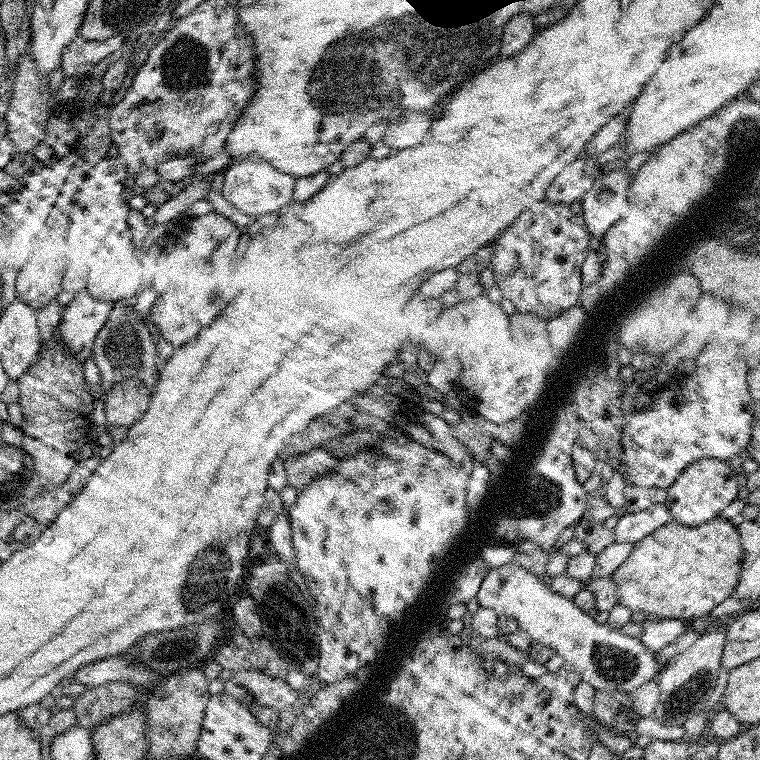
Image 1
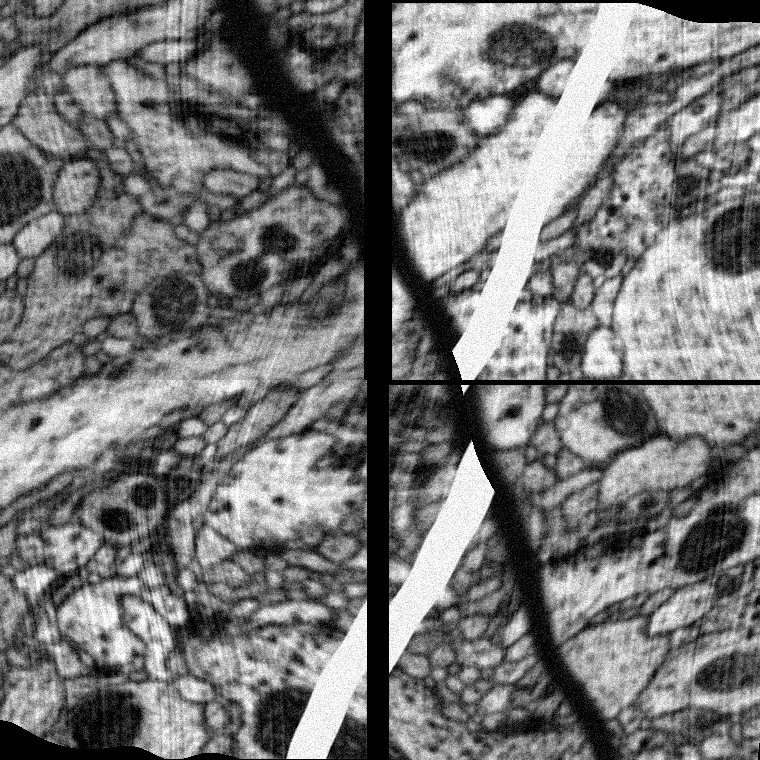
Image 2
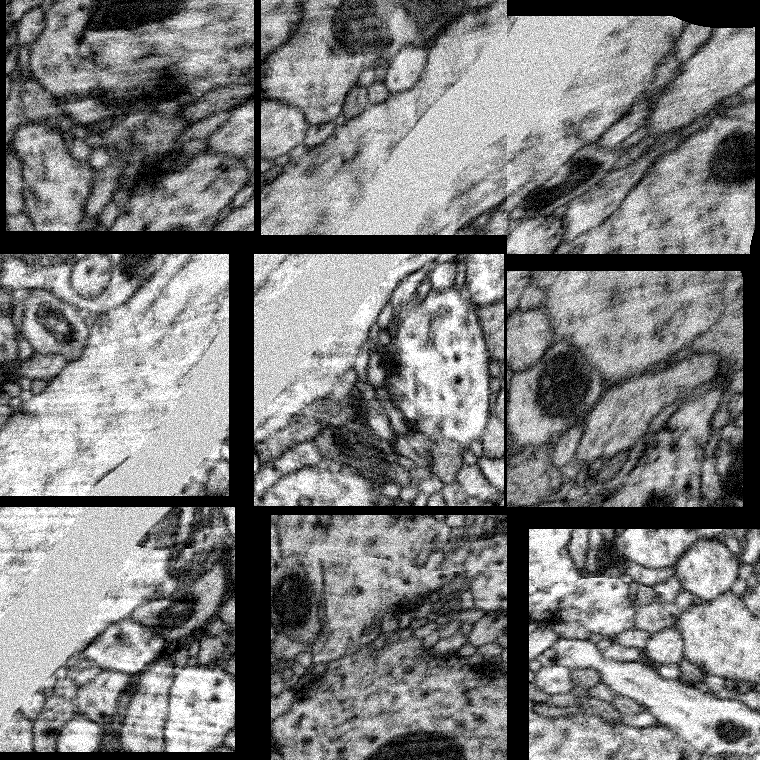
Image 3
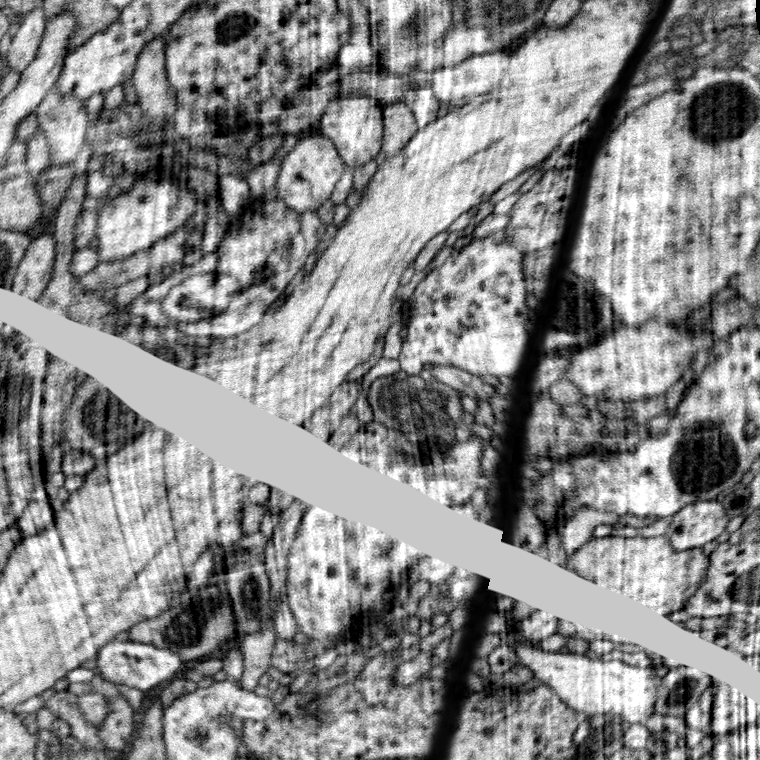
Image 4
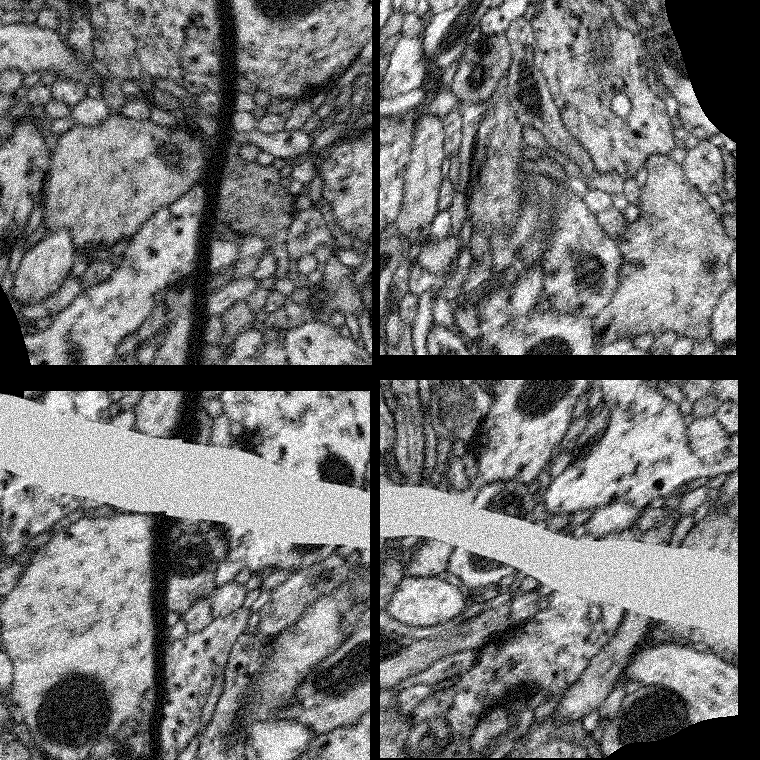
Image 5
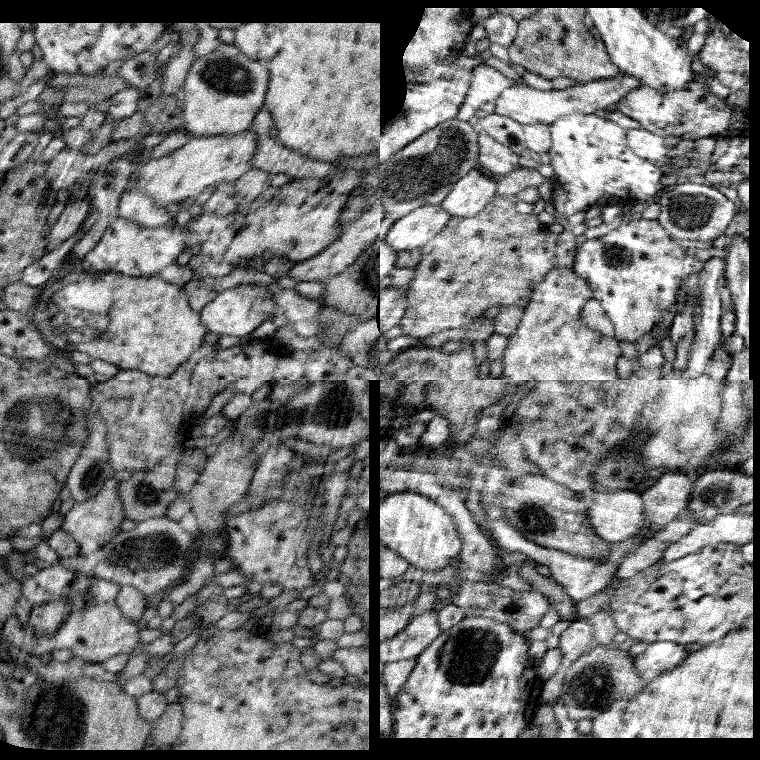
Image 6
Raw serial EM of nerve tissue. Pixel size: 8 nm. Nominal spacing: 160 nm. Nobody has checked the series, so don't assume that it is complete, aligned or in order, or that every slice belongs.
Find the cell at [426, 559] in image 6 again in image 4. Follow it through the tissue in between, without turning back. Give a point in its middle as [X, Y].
[356, 123]

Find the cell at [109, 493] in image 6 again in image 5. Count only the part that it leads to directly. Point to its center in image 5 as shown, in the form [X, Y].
[496, 21]

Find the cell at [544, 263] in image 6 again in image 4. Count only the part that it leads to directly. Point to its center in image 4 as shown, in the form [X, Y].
[8, 443]

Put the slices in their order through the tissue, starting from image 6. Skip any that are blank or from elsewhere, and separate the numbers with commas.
6, 5, 2, 4, 3, 1

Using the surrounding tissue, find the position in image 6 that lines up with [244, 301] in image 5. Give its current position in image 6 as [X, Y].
[96, 127]

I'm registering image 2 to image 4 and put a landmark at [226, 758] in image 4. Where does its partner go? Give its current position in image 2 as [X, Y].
[133, 655]

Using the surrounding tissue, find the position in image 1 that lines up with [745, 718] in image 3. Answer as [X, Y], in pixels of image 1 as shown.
[647, 655]

